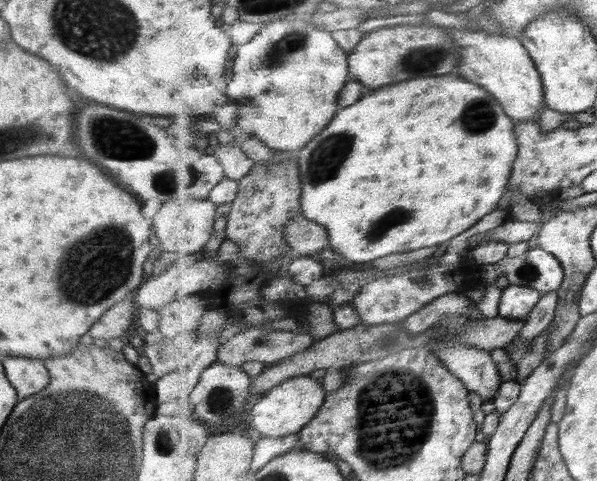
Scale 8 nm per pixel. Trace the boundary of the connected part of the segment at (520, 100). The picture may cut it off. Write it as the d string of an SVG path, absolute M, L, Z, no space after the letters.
M451 27L446 28L446 30L450 33L448 36L451 37L451 41L455 40L462 51L460 69L463 77L494 93L513 119L518 119L518 121L539 121L541 107L546 105L546 89L544 88L542 73L538 70L534 57L521 38L505 34L487 33L486 31L473 31L462 27Z

